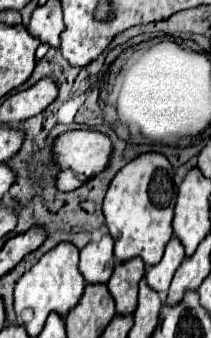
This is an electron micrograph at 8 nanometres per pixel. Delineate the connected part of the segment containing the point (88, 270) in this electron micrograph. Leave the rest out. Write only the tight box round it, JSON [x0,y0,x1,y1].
[80,235,114,283]

